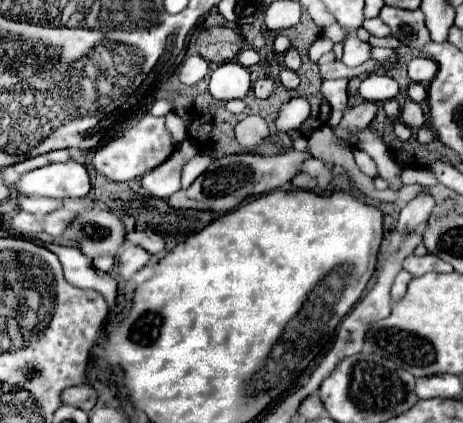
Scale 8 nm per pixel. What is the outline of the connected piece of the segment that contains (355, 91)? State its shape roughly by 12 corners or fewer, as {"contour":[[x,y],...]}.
{"contour":[[369,73],[353,77],[349,81],[349,107],[365,103],[359,95],[359,83]]}

